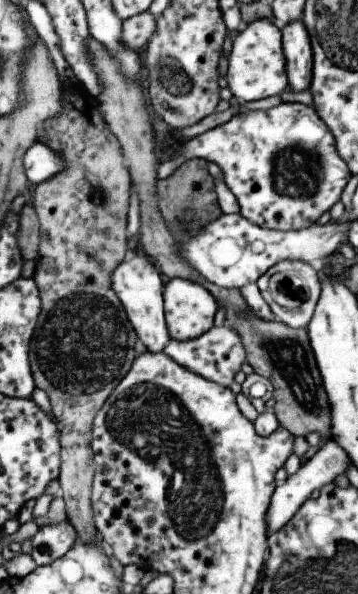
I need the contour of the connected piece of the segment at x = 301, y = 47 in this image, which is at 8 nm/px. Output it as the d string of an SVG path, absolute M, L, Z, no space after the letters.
M301 19L290 21L281 29L286 78L291 92L309 89L312 74L310 39Z

